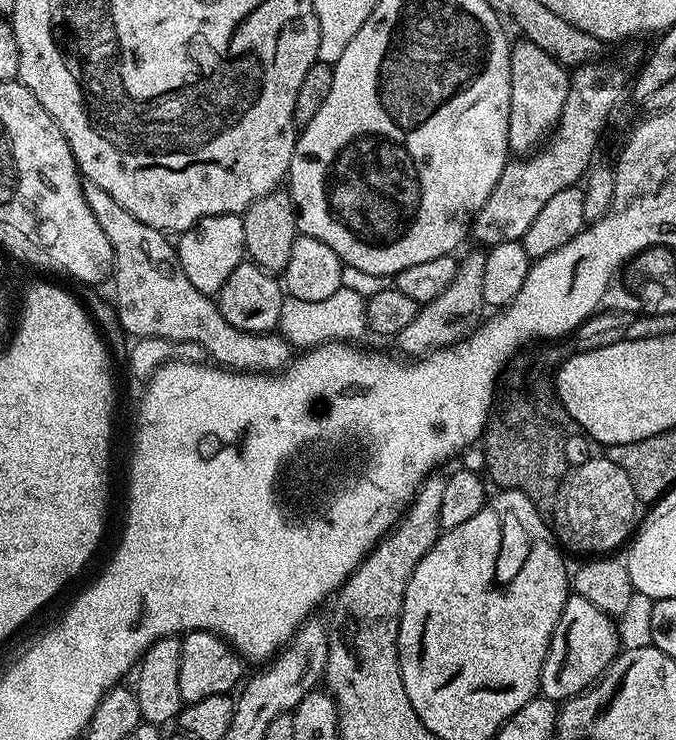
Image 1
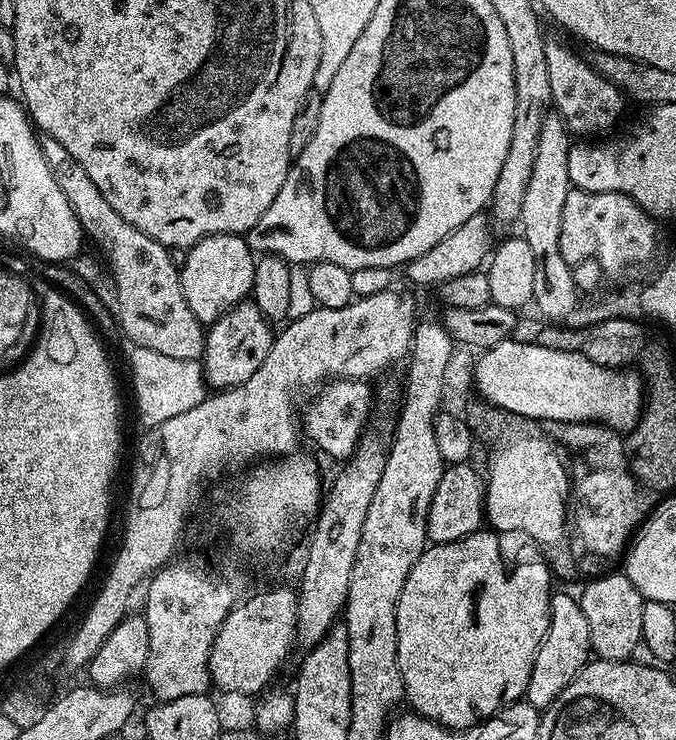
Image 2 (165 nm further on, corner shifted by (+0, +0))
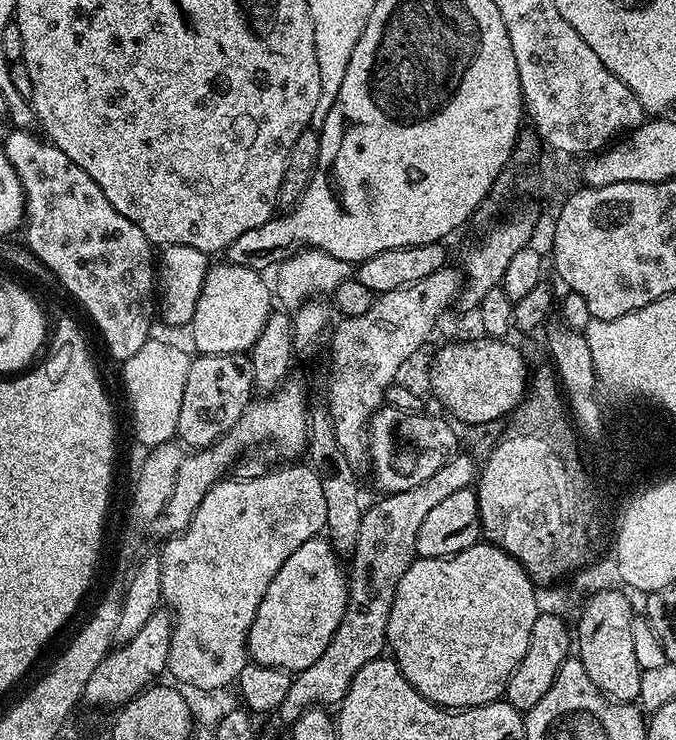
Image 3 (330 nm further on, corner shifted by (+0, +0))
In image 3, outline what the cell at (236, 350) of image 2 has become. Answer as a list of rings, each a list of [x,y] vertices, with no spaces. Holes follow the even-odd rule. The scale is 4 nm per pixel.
[[[238,352],[193,355],[178,414],[176,436],[179,443],[192,450],[207,448],[216,443],[232,429],[234,422],[238,422],[238,418],[248,409],[253,399],[252,362],[247,355]]]

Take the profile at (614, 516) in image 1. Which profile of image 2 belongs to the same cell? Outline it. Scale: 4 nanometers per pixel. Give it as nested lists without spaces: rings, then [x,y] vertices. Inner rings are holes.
[[[592,472],[592,476],[584,476],[580,484],[569,479],[565,521],[571,552],[576,558],[622,552],[639,524],[651,515],[659,498],[658,492],[639,484],[632,473],[620,476],[620,472]]]

